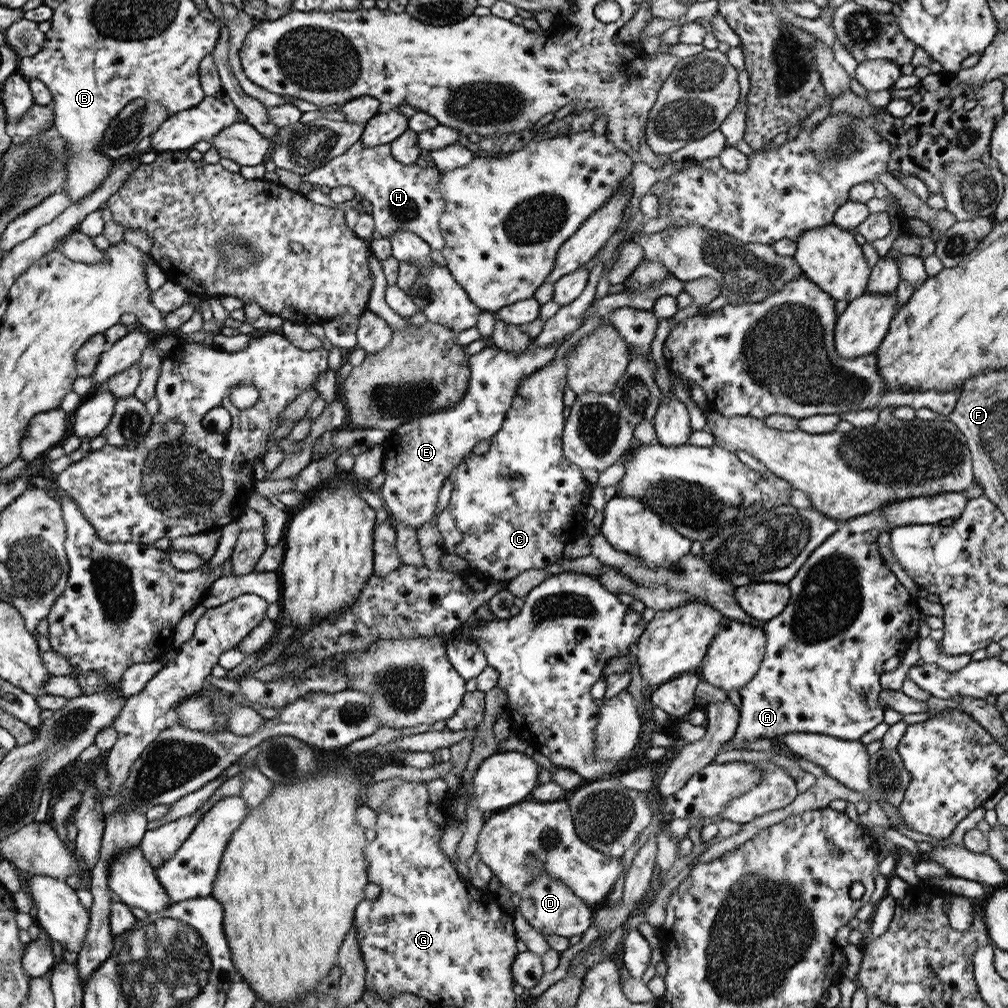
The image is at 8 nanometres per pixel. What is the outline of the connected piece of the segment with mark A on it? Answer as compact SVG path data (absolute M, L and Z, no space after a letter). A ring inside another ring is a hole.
M878 513L864 514L849 519L838 528L838 532L828 536L820 544L820 547L816 548L811 556L808 556L808 560L798 570L796 576L787 583L791 594L790 602L786 604L786 608L780 612L779 616L764 623L767 640L765 655L756 676L739 689L741 717L734 736L727 744L746 744L746 742L750 742L754 738L772 738L778 741L780 736L791 734L791 732L809 732L810 734L834 736L842 740L859 741L861 736L864 736L866 732L870 732L872 728L876 728L883 721L885 708L879 701L879 694L883 689L880 684L881 674L883 673L882 666L884 666L884 662L888 658L899 655L900 652L906 652L911 646L916 645L921 618L921 611L916 602L917 598L912 597L904 585L898 581L896 575L885 565L879 552L877 540L880 533L882 533L883 529L888 529L890 532L892 528Z

